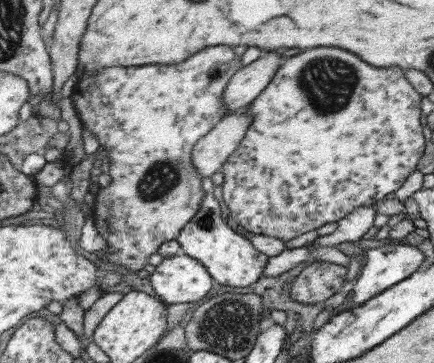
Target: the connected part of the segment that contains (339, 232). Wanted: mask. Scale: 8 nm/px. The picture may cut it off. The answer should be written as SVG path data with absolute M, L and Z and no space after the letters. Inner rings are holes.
M372 205L359 206L337 220L336 229L332 233L321 237L317 236L312 243L334 247L342 242L356 241L372 226L375 215L375 209Z

